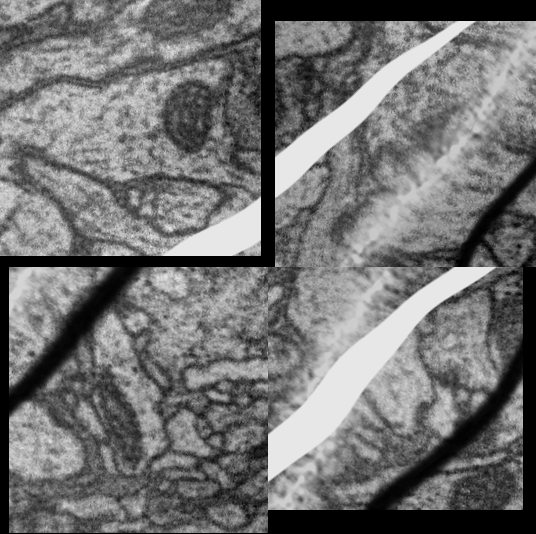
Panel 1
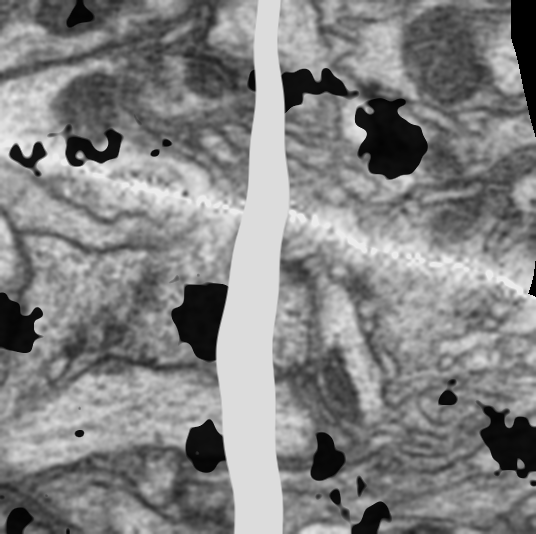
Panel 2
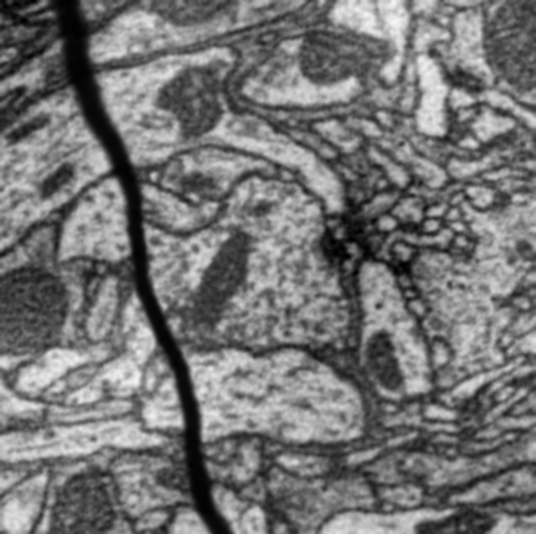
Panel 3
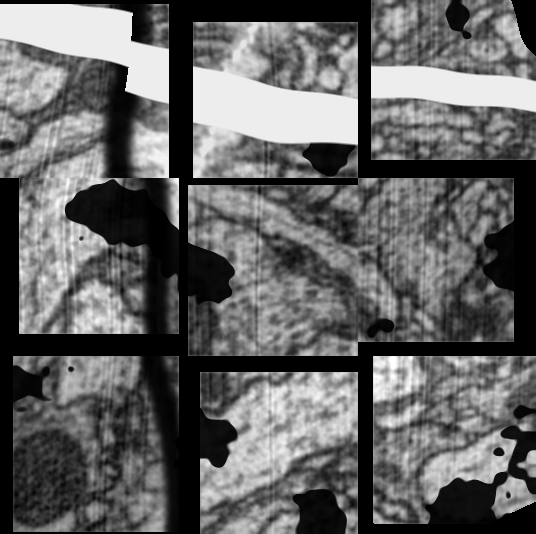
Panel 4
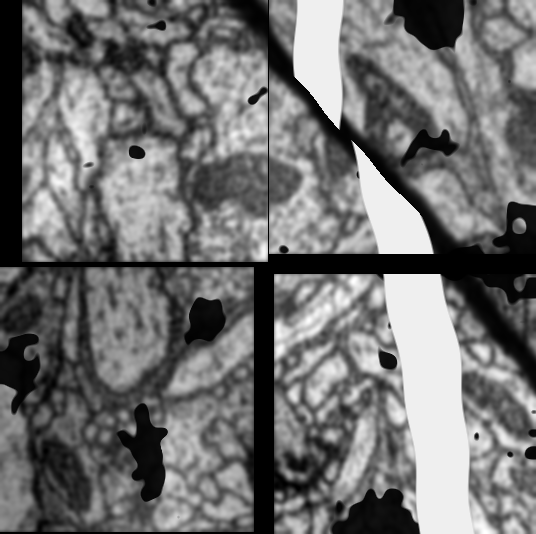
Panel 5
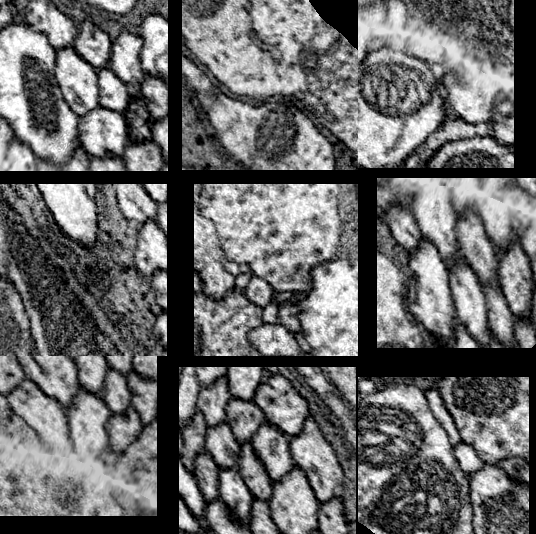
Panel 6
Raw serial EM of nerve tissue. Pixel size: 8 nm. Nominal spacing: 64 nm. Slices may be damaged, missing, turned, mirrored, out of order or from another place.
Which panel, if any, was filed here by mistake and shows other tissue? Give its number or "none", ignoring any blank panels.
6

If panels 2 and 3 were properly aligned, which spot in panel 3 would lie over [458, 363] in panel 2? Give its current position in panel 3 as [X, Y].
[515, 346]

